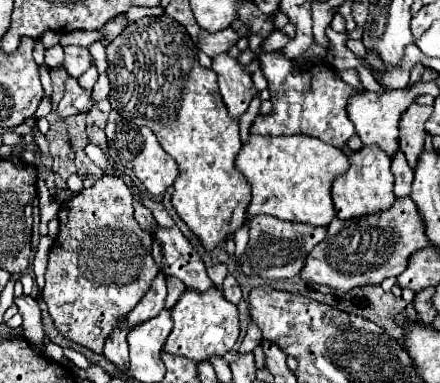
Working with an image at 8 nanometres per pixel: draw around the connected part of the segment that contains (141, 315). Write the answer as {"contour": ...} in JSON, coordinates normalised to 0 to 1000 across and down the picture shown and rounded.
{"contour":[[[361,713],[361,718],[343,734],[343,749],[339,749],[339,760],[325,770],[325,781],[320,781],[320,786],[298,807],[298,817],[289,822],[293,854],[307,854],[307,849],[316,849],[320,838],[334,838],[334,833],[352,828],[352,822],[370,807],[375,770],[380,770],[375,718]]]}

